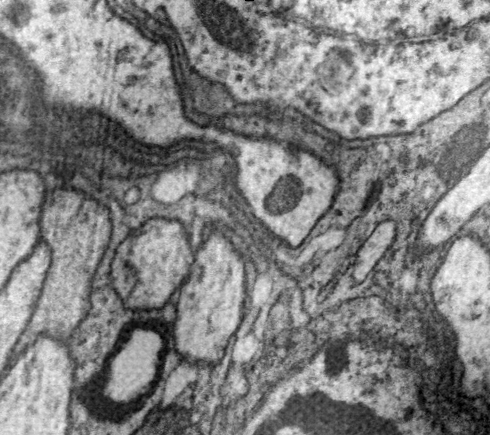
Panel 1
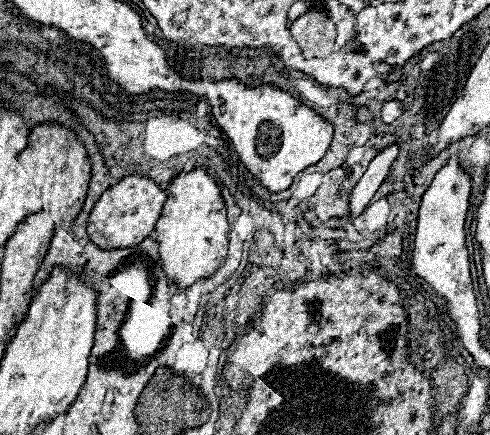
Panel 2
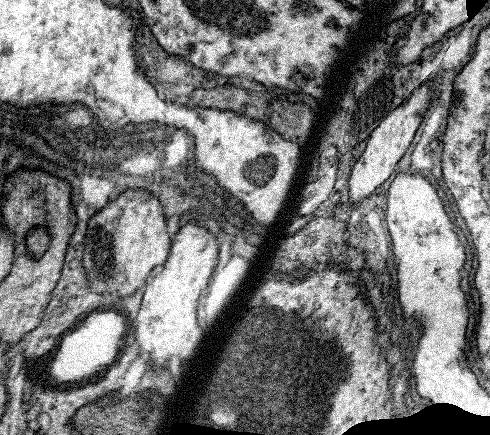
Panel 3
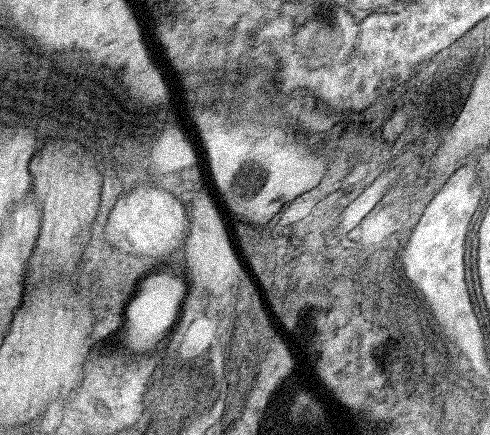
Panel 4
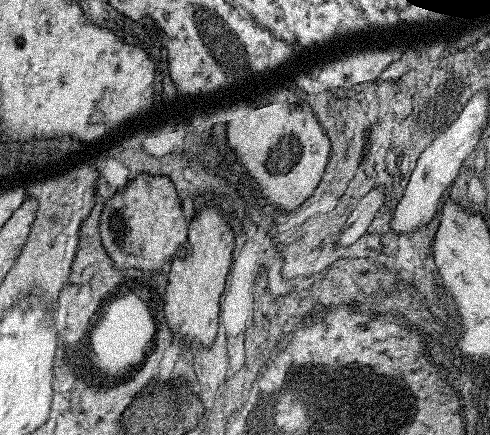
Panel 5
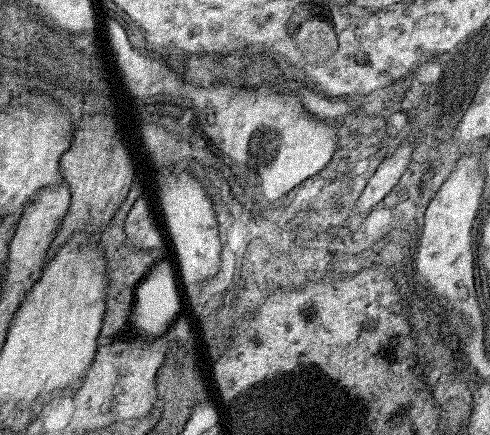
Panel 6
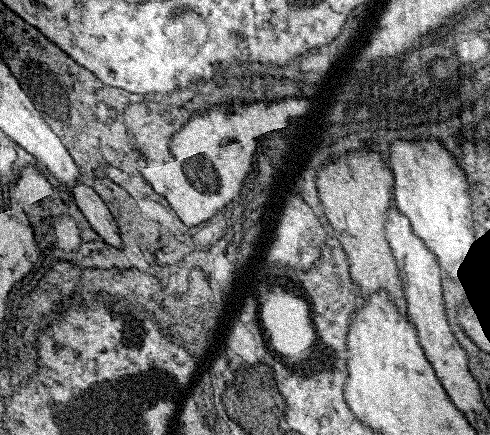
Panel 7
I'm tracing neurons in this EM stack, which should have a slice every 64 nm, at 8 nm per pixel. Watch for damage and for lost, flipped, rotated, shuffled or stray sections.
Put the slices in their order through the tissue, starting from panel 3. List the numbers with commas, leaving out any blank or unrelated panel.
3, 5, 1, 7, 4, 2, 6

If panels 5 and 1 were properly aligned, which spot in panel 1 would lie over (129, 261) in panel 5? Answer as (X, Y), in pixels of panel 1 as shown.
(137, 310)

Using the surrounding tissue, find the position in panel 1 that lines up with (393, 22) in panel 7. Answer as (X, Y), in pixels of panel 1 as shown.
(87, 62)

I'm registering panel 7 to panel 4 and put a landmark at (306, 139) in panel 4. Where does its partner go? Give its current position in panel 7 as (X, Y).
(182, 110)

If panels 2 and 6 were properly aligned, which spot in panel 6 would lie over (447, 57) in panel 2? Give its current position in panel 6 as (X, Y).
(454, 69)

